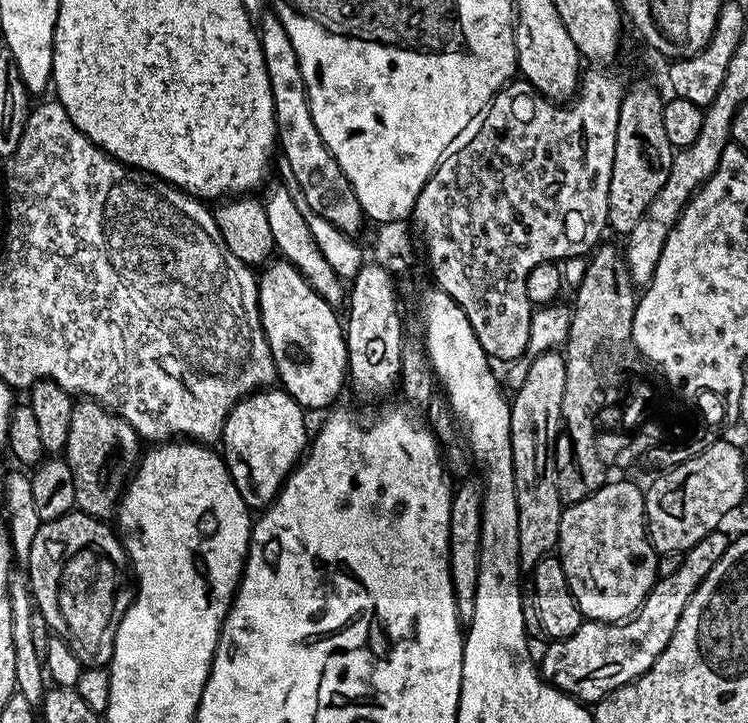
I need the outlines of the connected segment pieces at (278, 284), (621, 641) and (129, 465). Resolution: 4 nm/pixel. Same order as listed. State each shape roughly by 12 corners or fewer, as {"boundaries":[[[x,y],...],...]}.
{"boundaries":[[[289,260],[259,273],[276,374],[305,410],[337,403],[337,309]],[[706,534],[640,609],[551,641],[540,675],[588,706],[644,676],[730,536]],[[73,403],[66,459],[79,511],[111,517],[142,455],[130,422]]]}

